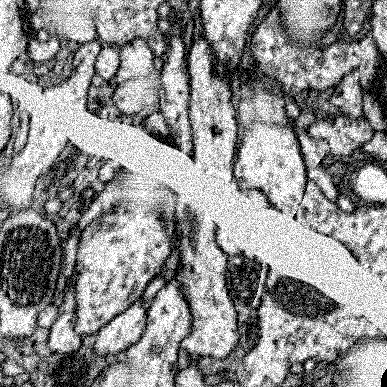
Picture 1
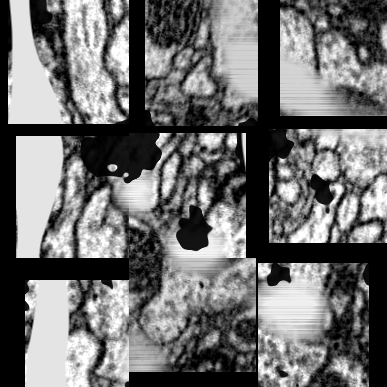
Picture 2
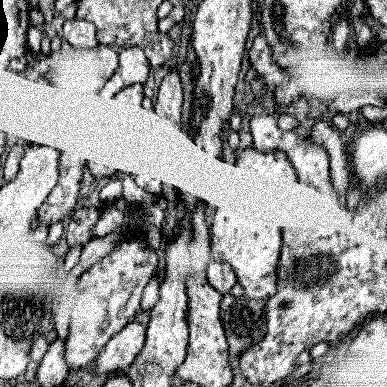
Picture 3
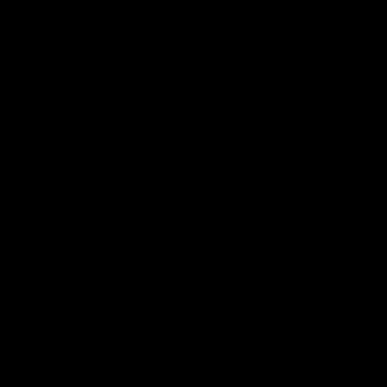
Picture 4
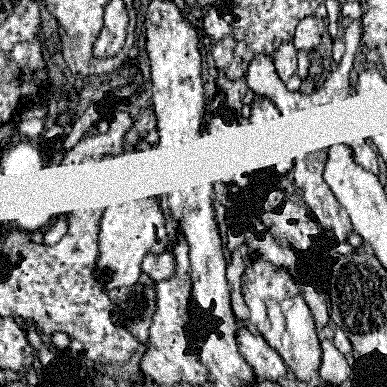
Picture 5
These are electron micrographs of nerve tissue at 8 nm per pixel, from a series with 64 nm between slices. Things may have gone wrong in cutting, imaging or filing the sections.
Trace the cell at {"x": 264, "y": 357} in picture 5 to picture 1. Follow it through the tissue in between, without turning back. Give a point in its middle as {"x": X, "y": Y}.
{"x": 122, "y": 332}

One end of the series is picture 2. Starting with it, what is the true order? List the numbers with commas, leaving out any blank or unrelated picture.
2, 1, 3, 5

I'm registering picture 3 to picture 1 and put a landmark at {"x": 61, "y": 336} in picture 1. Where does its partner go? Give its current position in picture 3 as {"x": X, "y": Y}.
{"x": 53, "y": 366}

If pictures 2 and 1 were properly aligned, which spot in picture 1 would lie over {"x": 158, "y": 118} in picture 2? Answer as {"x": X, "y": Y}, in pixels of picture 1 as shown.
{"x": 33, "y": 371}

